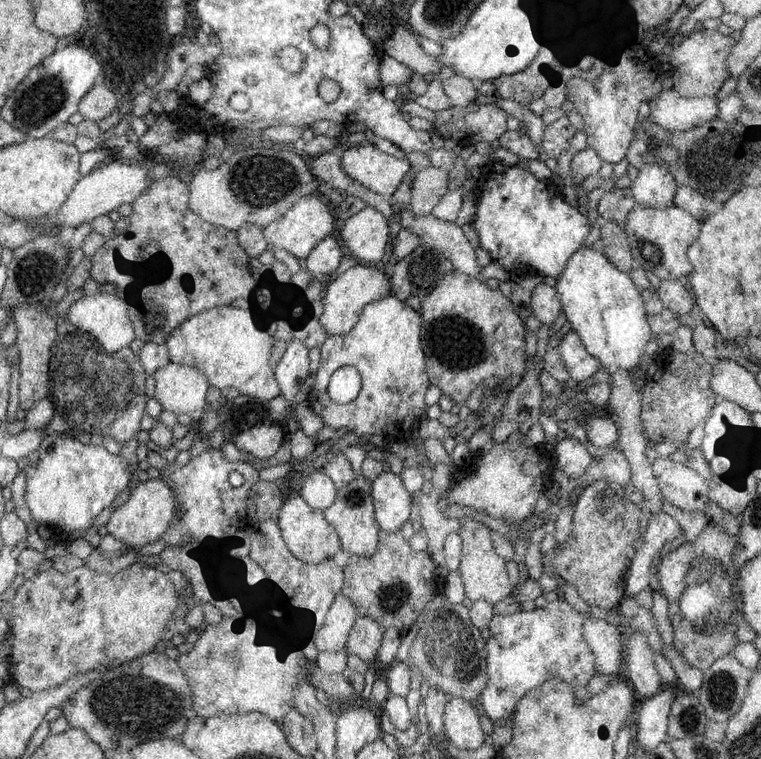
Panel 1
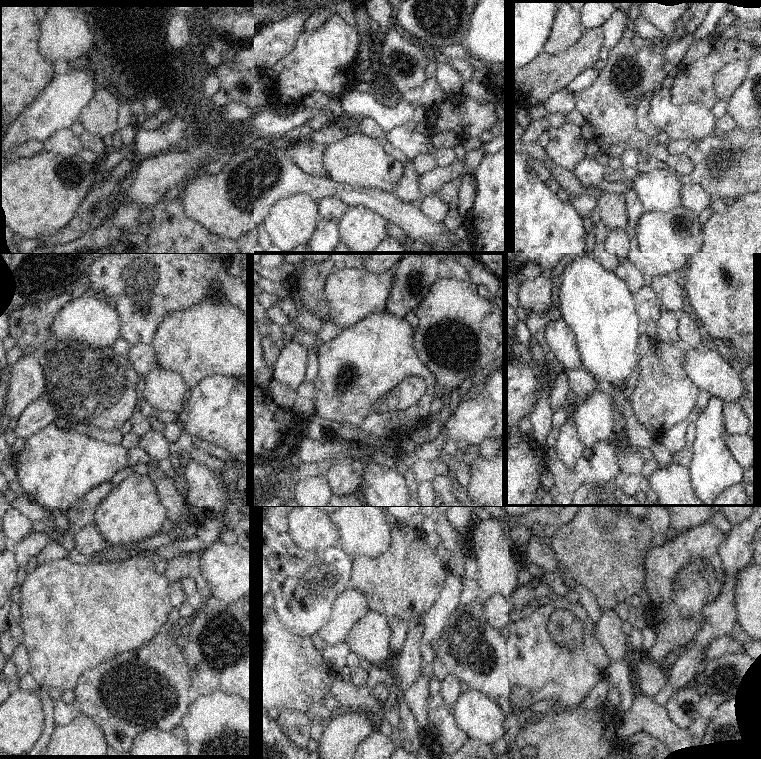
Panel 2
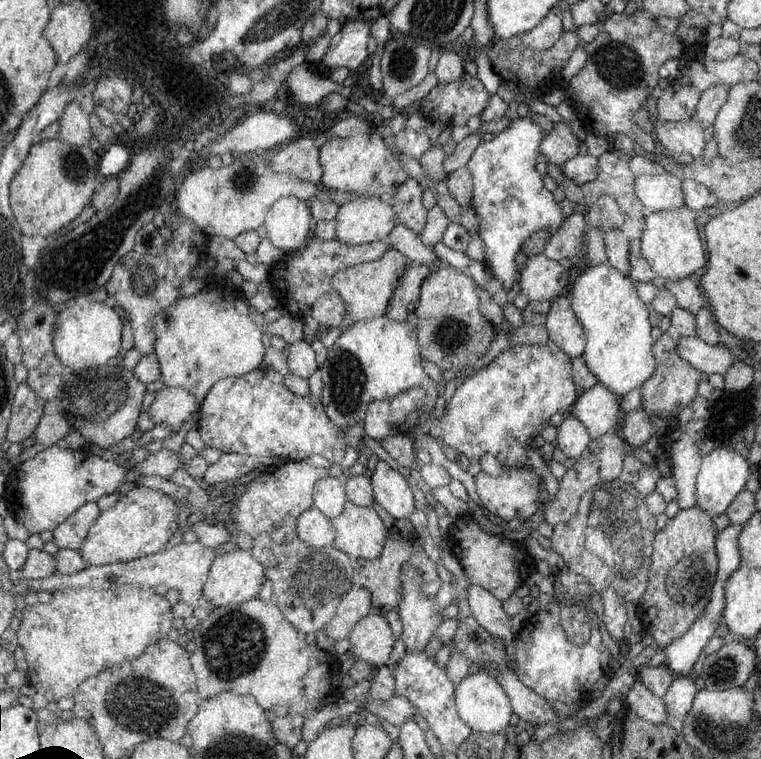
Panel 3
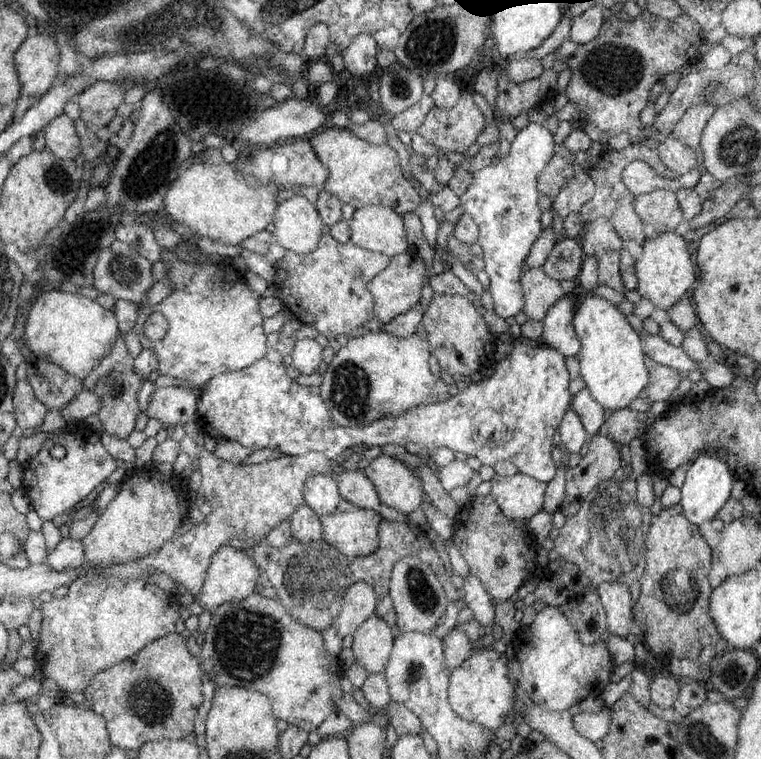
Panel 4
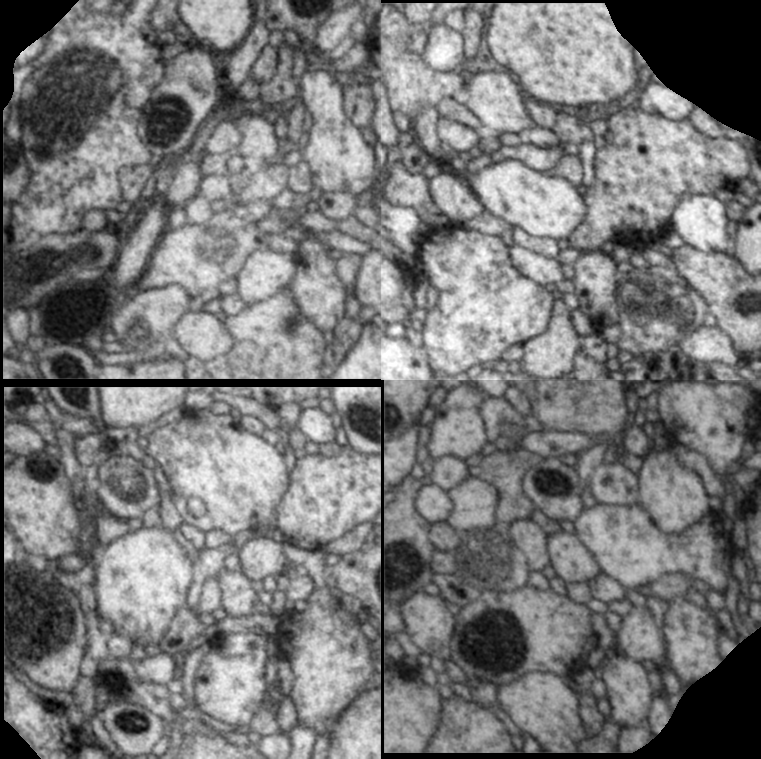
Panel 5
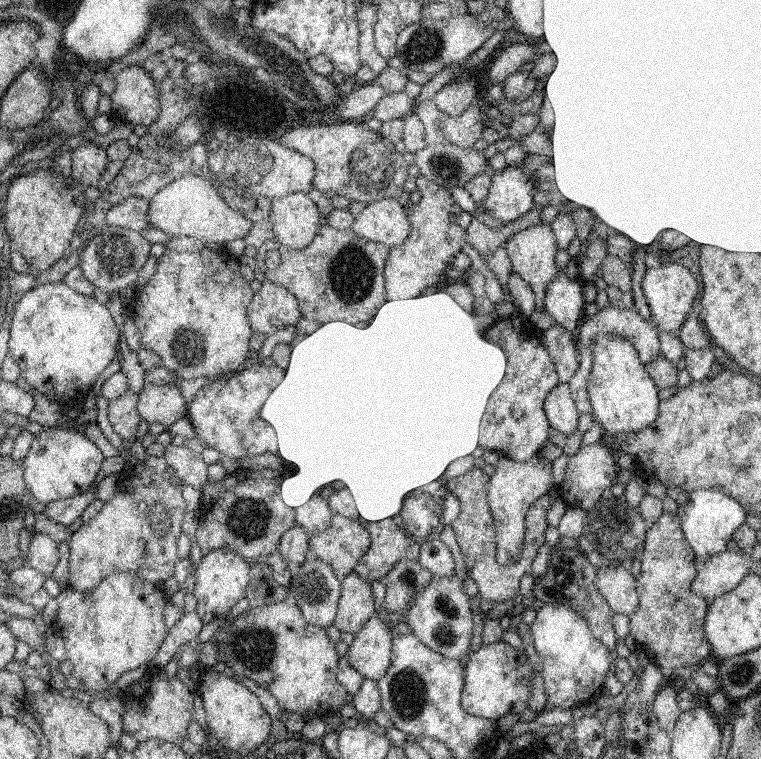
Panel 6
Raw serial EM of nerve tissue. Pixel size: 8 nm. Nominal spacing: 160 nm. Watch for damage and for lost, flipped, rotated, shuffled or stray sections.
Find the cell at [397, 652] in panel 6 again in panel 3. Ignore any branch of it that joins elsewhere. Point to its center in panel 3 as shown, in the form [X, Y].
[428, 688]

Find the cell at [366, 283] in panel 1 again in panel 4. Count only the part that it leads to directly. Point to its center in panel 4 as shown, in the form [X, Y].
[395, 293]

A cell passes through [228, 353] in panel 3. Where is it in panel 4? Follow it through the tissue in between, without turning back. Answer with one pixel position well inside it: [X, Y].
[216, 331]

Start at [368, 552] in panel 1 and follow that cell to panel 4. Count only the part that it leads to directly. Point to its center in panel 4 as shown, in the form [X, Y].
[354, 532]

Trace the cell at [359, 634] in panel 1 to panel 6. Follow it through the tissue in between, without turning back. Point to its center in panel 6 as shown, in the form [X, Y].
[370, 653]

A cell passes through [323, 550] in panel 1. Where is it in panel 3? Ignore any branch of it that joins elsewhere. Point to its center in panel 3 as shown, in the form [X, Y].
[317, 530]

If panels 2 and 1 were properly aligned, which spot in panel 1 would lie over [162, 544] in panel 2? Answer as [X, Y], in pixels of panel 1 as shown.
[169, 555]

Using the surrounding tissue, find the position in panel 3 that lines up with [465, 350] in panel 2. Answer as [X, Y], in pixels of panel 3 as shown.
[465, 348]

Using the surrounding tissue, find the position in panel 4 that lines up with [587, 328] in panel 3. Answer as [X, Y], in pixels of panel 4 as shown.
[583, 341]

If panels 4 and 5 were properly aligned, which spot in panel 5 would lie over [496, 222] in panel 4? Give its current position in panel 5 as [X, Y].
[344, 175]

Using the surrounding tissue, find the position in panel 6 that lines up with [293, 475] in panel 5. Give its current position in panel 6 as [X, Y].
[248, 370]

